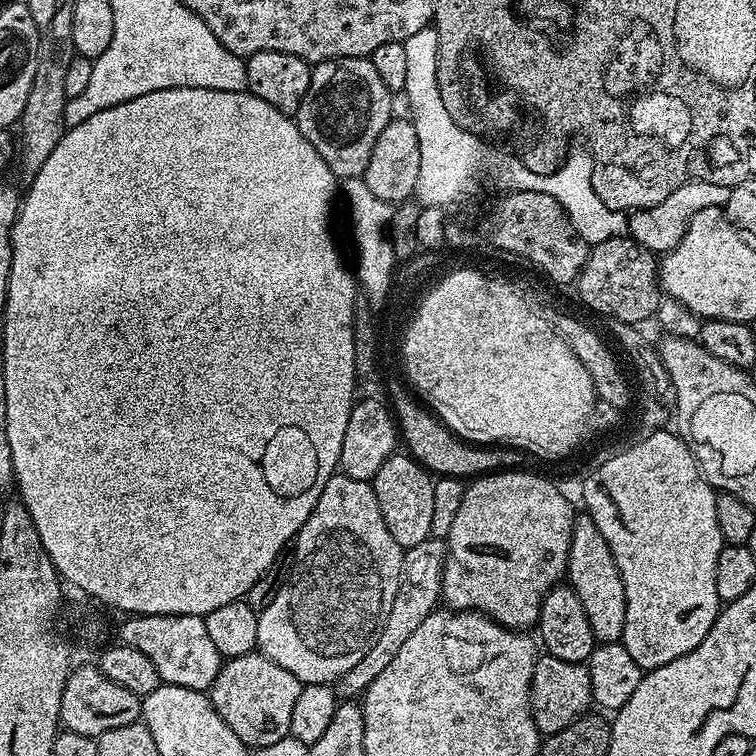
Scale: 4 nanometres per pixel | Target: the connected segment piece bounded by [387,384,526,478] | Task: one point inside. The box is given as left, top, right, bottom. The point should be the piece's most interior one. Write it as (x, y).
(429, 441)

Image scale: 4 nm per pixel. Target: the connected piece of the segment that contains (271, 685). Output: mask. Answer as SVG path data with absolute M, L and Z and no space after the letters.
M259 651L247 652L245 656L233 656L221 663L210 689L210 699L222 722L238 734L249 750L255 750L274 746L280 740L282 730L291 722L301 687L300 680L290 670L282 670L278 662L260 655Z

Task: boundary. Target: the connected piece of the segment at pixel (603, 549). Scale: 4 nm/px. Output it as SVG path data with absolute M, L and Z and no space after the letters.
M587 514L577 515L572 525L566 580L574 594L578 594L582 610L586 610L586 618L597 644L621 643L626 626L626 590L622 586L622 574L606 538L602 538L602 530L594 526Z

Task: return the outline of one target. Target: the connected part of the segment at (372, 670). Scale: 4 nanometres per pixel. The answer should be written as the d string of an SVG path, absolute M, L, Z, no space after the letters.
M429 538L418 542L418 546L410 546L404 549L402 558L402 574L398 578L398 594L394 594L394 602L390 605L390 614L386 614L386 622L378 634L378 638L366 650L356 665L339 680L335 681L334 689L337 697L356 696L363 697L365 689L390 662L394 662L394 654L402 650L402 645L410 639L410 634L426 622L426 618L432 612L437 611L442 600L442 570L444 559L448 553L445 541L440 538Z

